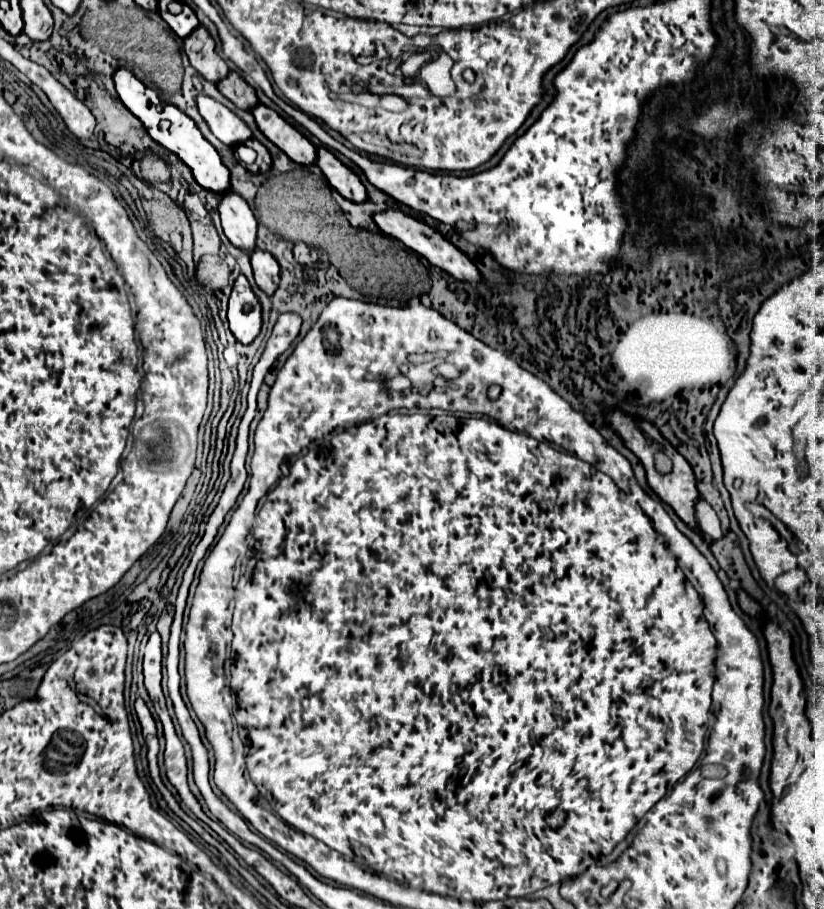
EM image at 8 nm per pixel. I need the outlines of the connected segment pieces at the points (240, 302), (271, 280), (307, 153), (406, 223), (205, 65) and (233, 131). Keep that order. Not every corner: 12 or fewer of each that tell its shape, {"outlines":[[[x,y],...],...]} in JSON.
{"outlines":[[[245,276],[233,284],[227,316],[241,344],[261,330],[261,306]],[[263,250],[251,252],[257,286],[273,296],[279,264]],[[253,110],[259,130],[293,162],[309,166],[317,148],[275,110]],[[401,210],[373,214],[401,240],[459,282],[483,282],[459,248]],[[199,26],[183,44],[191,66],[209,82],[227,78],[229,68]],[[199,96],[197,108],[211,132],[235,148],[253,138],[227,106]]]}

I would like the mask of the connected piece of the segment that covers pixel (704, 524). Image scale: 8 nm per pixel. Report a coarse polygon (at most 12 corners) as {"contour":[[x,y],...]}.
{"contour":[[703,498],[695,502],[695,518],[711,540],[721,538],[719,518]]}

